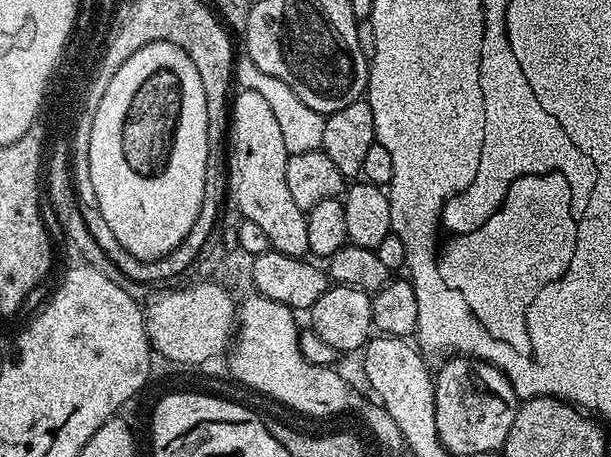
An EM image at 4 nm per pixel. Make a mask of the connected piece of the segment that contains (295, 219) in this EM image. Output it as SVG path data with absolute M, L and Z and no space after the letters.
M254 90L237 91L230 104L230 151L227 153L230 183L237 187L235 198L245 220L255 222L266 233L269 245L284 255L303 257L308 252L305 209L290 198L286 162L290 153L282 142L282 129L270 106Z

